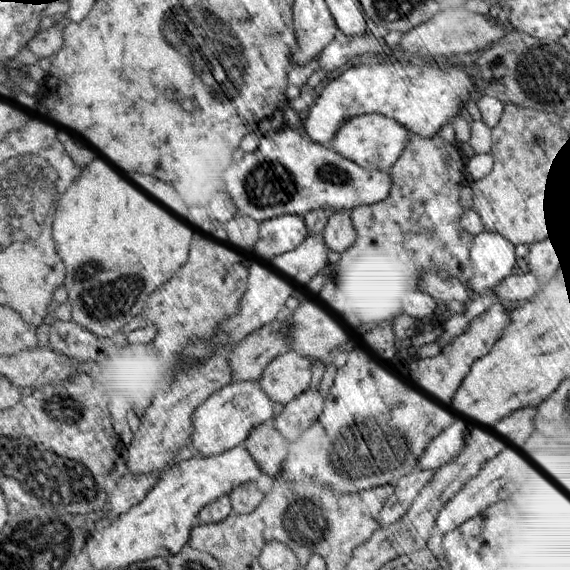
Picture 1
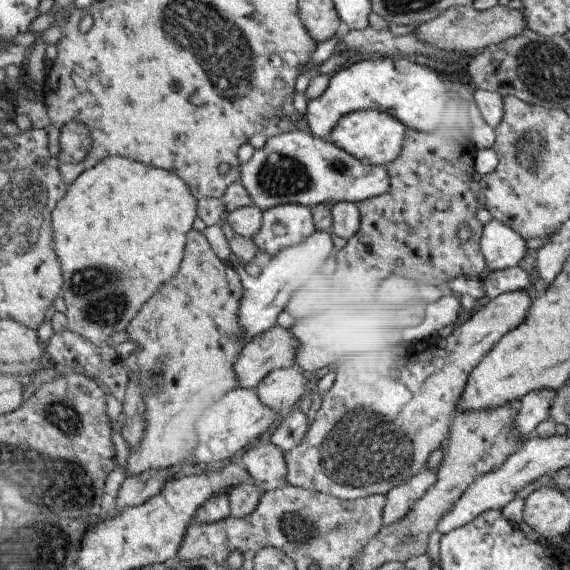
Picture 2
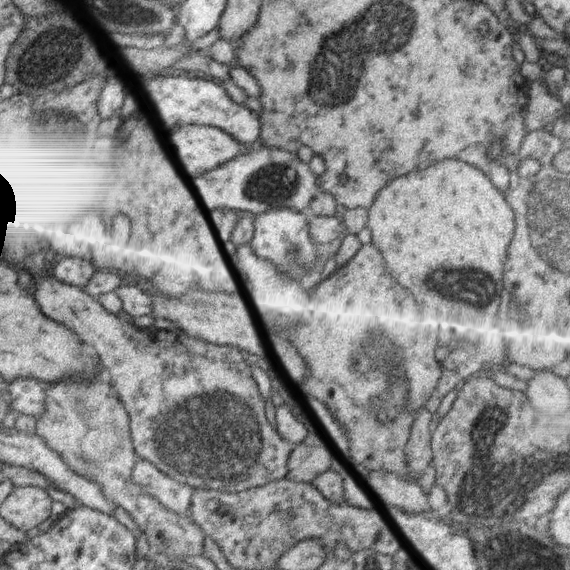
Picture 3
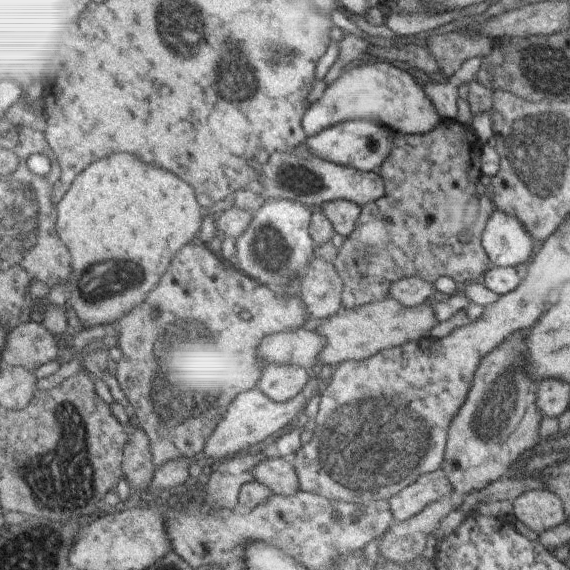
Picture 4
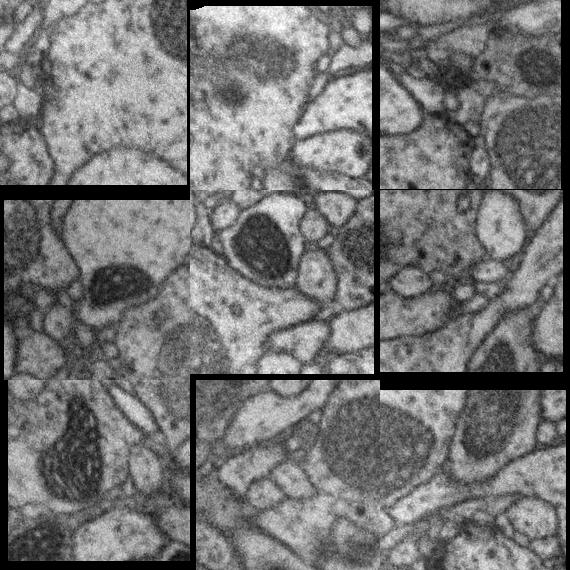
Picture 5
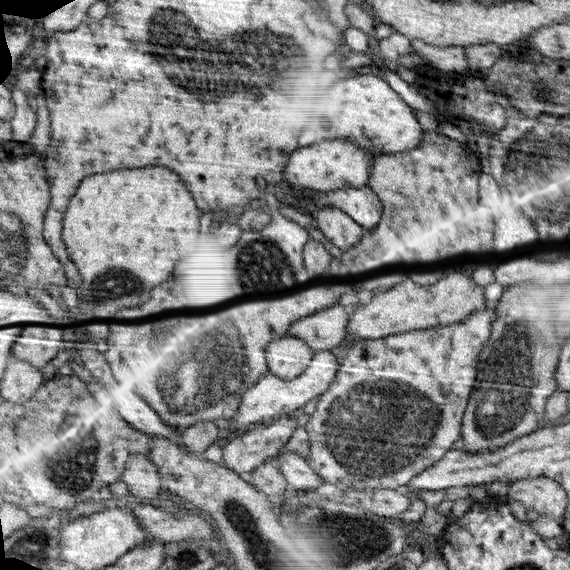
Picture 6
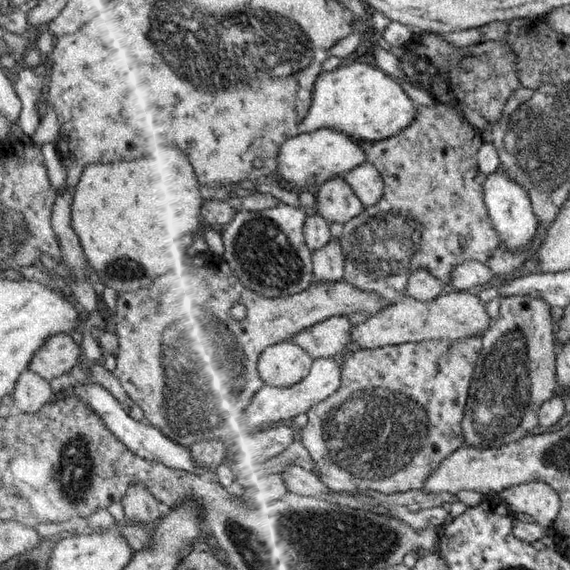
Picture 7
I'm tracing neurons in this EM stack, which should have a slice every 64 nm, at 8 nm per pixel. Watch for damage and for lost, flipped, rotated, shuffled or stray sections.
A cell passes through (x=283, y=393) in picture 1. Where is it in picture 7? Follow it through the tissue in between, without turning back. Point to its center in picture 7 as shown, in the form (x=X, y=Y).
(x=285, y=365)

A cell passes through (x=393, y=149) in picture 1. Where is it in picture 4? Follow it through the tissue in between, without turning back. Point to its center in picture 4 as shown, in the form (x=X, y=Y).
(x=366, y=144)

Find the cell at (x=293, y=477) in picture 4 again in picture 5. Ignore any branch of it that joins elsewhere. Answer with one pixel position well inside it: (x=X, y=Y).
(x=294, y=480)

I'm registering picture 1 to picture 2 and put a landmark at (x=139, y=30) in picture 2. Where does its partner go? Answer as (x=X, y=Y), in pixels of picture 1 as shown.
(x=134, y=38)

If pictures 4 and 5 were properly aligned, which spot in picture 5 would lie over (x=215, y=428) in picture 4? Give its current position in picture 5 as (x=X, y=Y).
(x=221, y=428)

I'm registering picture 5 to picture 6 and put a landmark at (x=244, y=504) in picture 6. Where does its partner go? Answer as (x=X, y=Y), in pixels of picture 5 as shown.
(x=246, y=517)

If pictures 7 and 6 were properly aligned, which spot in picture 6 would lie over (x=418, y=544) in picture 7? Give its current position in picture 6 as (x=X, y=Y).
(x=424, y=540)

